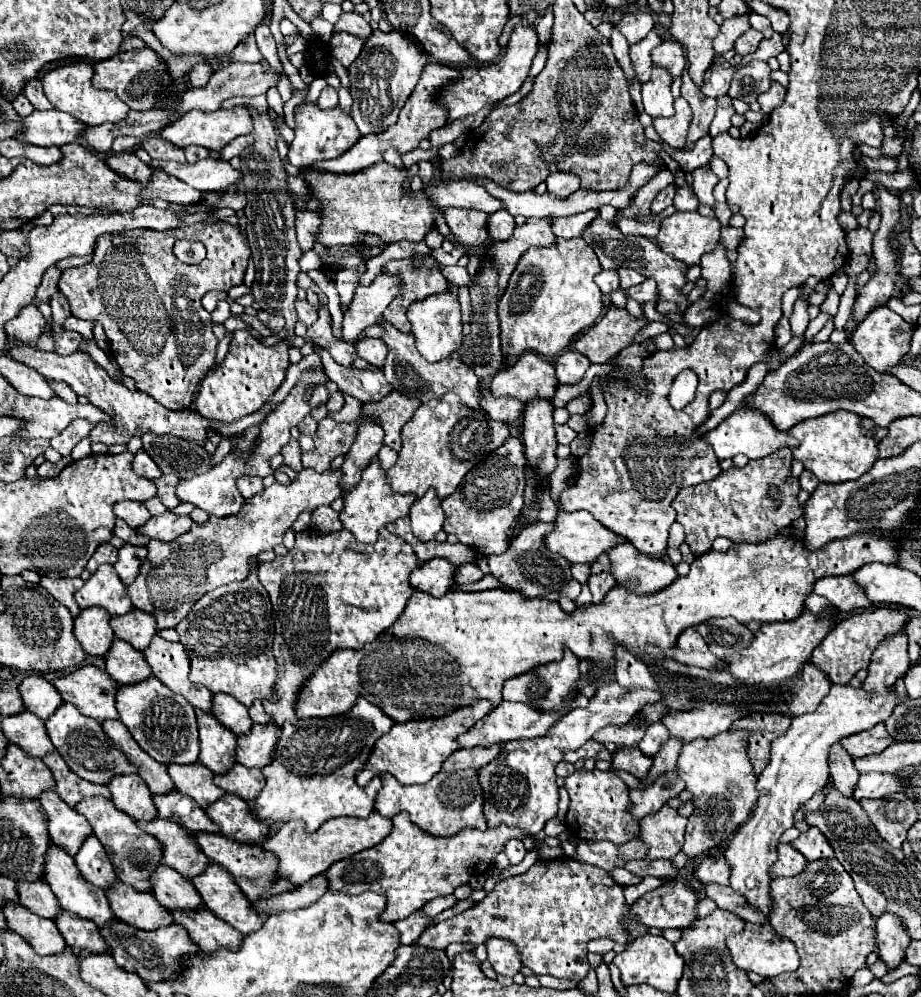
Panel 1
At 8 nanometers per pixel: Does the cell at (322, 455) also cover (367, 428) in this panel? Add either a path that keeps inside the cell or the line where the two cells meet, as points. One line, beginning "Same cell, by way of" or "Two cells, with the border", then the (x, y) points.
Two cells, with the border (345, 455), (350, 450), (350, 447), (354, 444), (354, 439), (356, 438), (357, 431), (357, 420)

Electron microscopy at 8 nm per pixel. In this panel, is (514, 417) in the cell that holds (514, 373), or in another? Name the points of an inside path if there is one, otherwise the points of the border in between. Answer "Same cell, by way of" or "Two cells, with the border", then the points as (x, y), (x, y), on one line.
Two cells, with the border (487, 386), (491, 391), (491, 394), (495, 396), (495, 398), (510, 396), (516, 399), (520, 399), (520, 401), (522, 401), (522, 403), (525, 404)

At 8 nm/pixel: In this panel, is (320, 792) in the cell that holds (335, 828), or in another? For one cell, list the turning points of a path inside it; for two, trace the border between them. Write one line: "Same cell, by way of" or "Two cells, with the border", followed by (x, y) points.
Two cells, with the border (283, 824), (290, 821), (299, 821), (307, 832), (313, 833), (330, 819), (343, 816), (368, 818), (374, 810)

